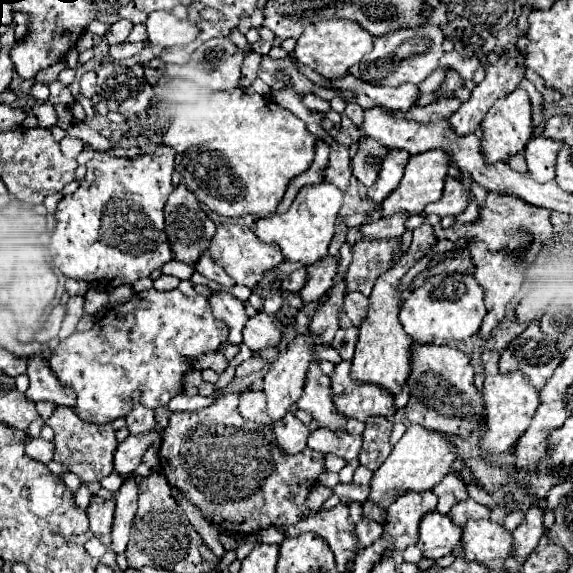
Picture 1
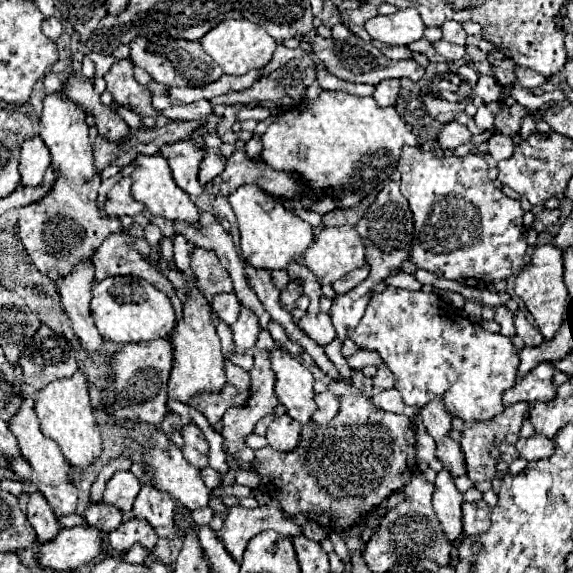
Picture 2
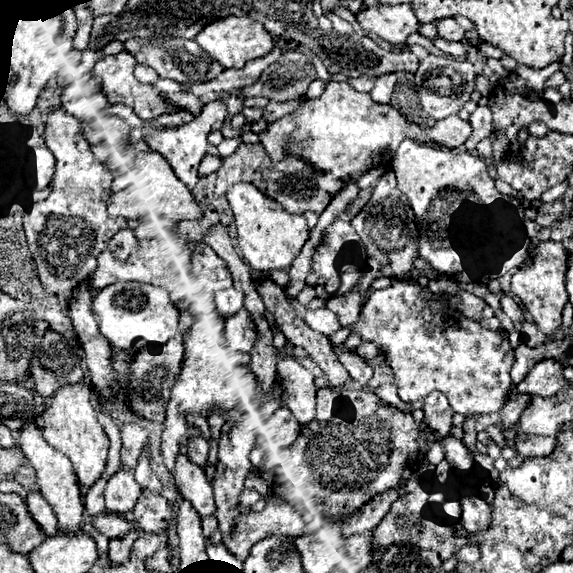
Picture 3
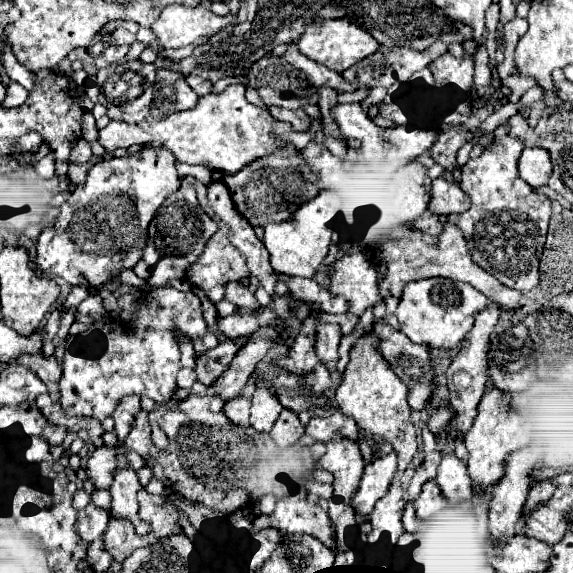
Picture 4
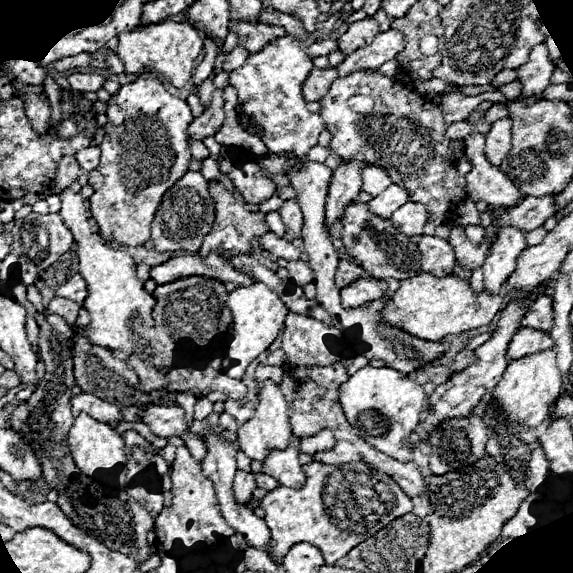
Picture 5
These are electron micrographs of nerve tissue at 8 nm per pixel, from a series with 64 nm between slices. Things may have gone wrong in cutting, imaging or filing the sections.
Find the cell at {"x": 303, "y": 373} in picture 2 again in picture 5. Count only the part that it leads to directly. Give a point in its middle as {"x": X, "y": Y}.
{"x": 384, "y": 203}

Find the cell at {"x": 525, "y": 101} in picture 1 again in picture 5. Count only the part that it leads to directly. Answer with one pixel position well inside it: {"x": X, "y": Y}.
{"x": 340, "y": 506}

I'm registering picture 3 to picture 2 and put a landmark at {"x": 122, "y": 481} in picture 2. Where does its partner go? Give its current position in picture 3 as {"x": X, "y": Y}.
{"x": 125, "y": 486}

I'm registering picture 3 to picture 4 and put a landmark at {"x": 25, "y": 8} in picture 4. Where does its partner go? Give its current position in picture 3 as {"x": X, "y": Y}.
{"x": 544, "y": 3}

